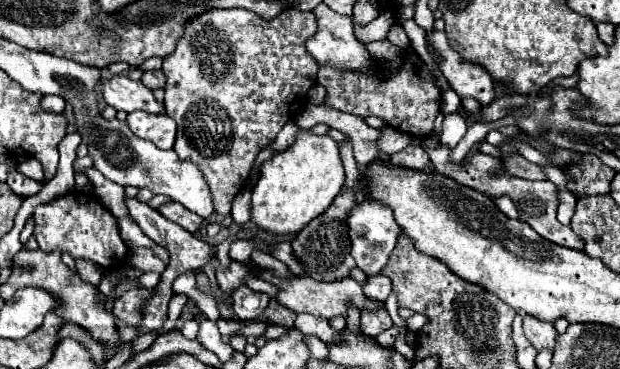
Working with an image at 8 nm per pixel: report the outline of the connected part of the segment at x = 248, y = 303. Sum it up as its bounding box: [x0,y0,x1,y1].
[232,285,270,321]

